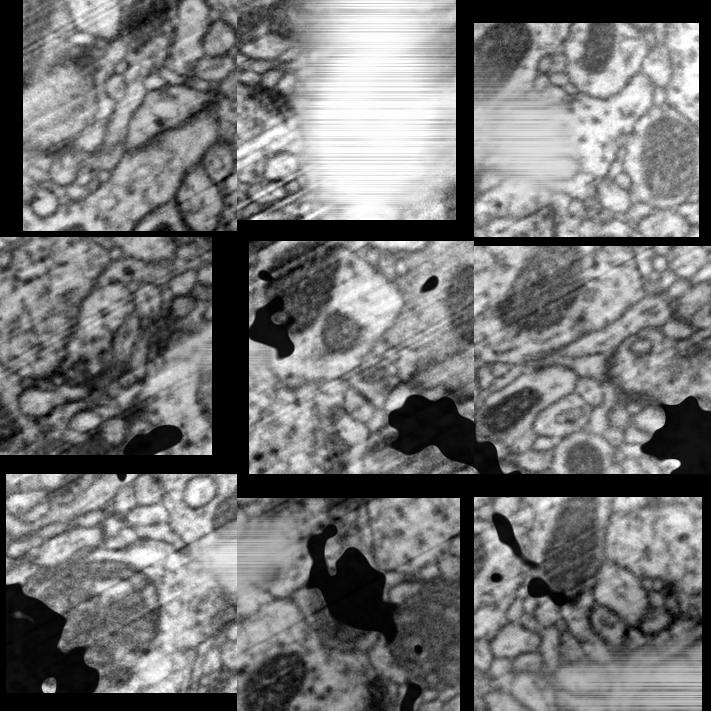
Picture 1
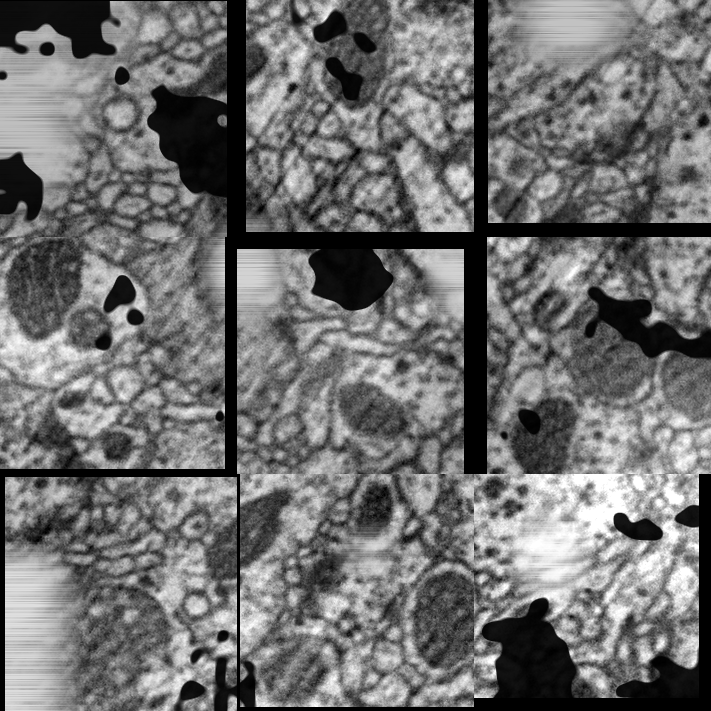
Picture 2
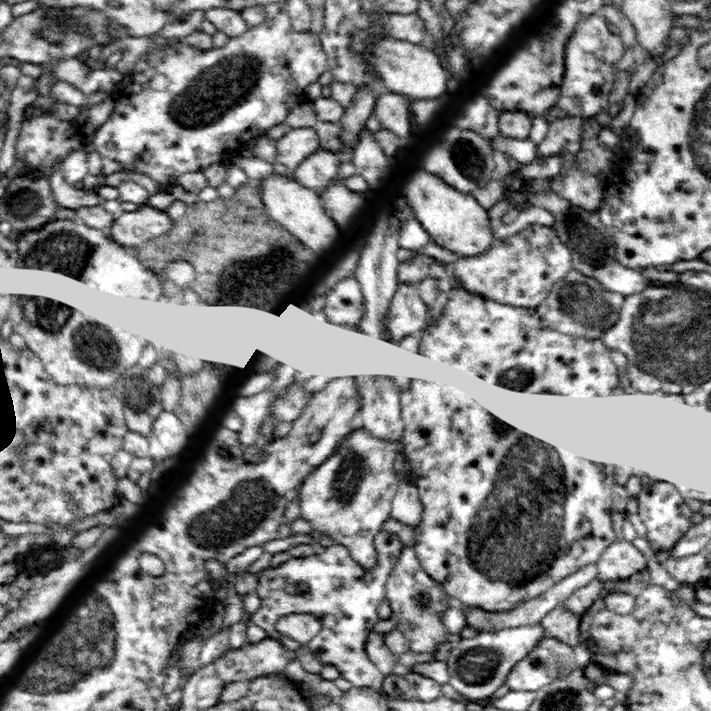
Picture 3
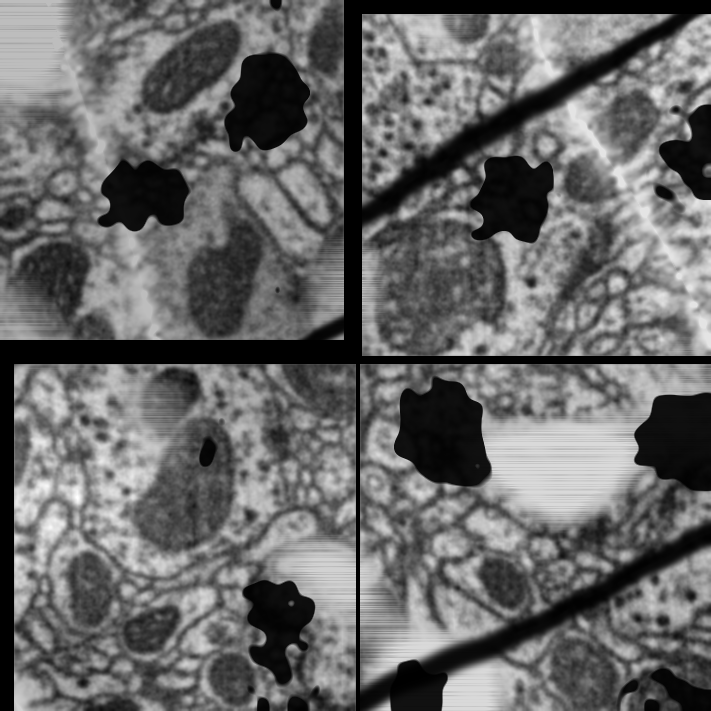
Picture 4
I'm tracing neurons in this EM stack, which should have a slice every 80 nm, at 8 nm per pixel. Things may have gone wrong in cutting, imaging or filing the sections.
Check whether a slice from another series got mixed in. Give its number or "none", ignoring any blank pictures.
none

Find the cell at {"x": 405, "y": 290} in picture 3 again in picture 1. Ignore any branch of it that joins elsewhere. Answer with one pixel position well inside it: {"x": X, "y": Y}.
{"x": 120, "y": 629}

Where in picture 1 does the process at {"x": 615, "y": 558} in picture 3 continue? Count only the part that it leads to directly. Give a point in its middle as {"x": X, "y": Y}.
{"x": 653, "y": 311}

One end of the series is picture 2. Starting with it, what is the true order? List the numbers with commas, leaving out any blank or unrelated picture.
2, 1, 4, 3

